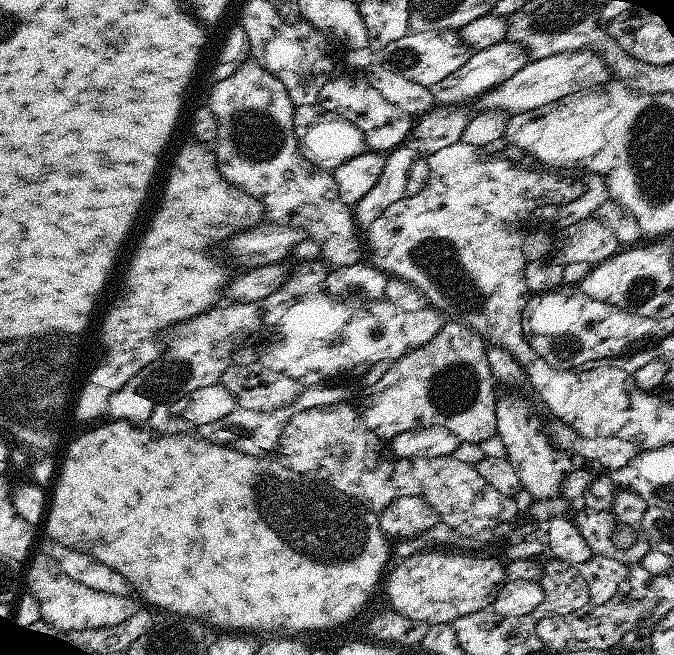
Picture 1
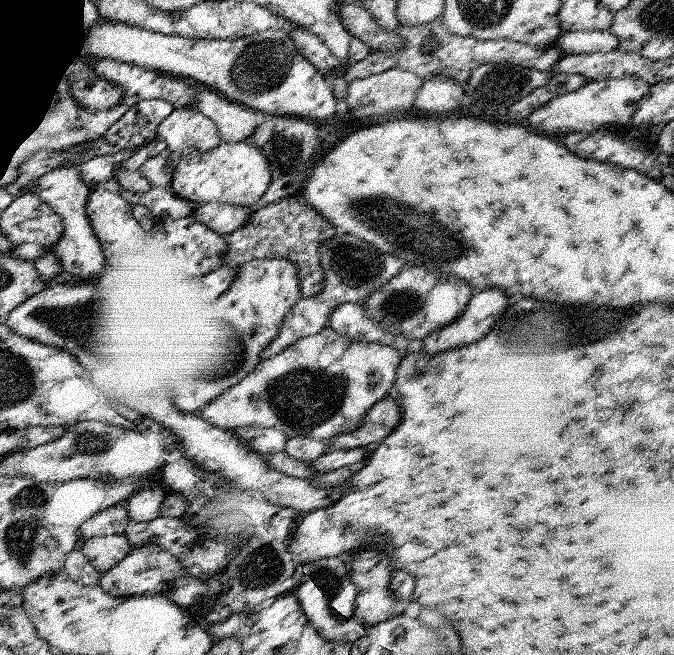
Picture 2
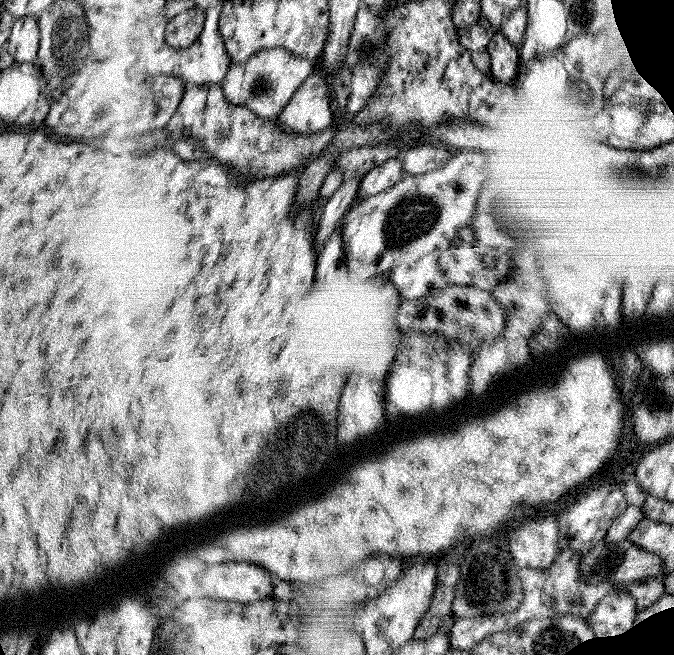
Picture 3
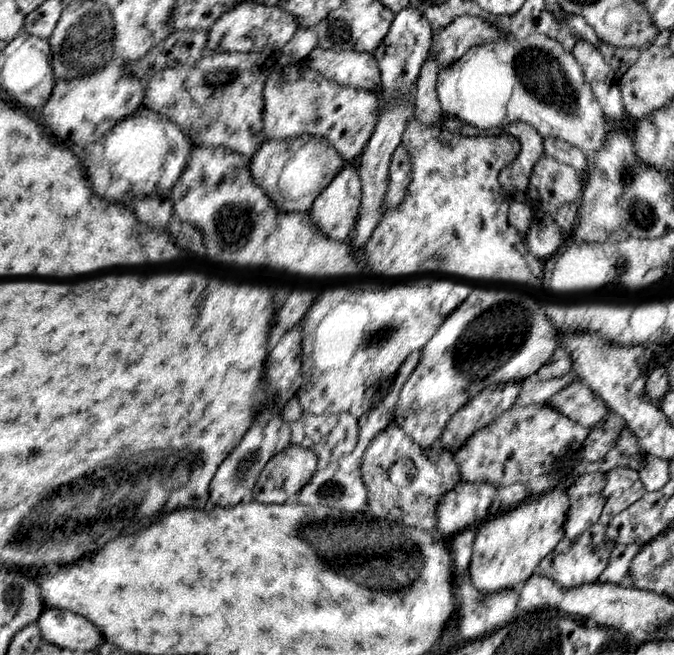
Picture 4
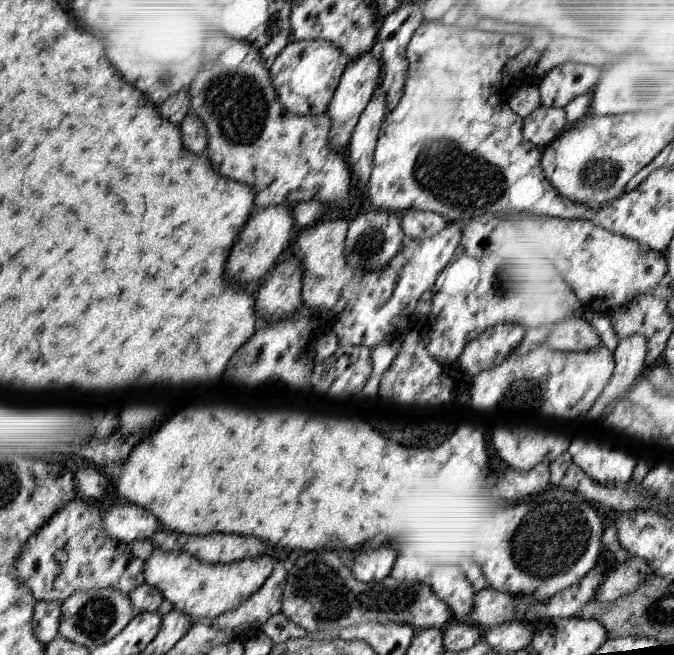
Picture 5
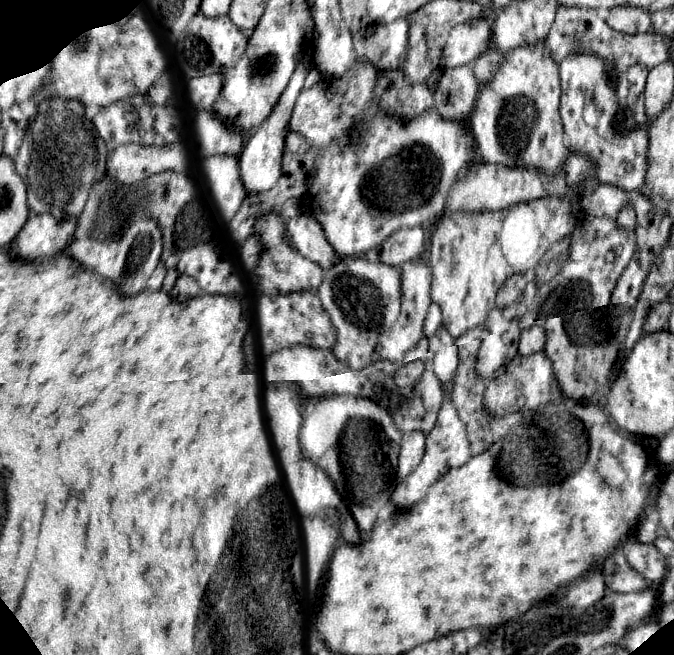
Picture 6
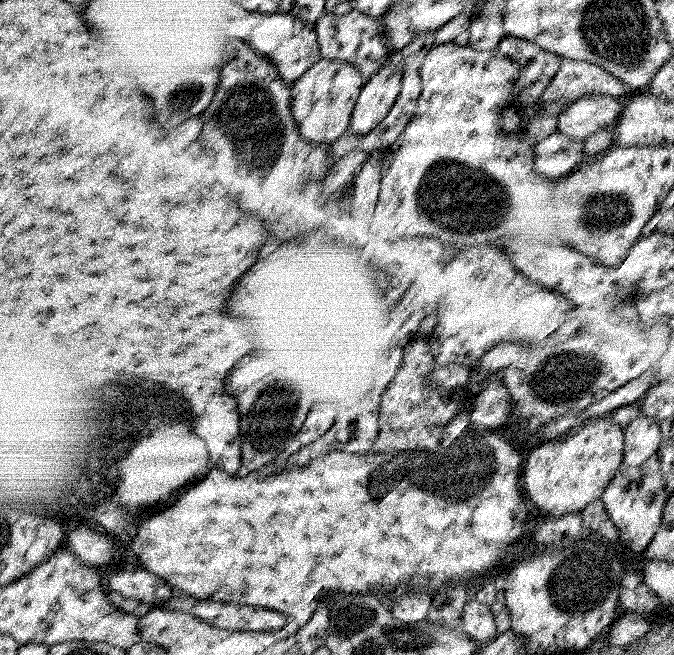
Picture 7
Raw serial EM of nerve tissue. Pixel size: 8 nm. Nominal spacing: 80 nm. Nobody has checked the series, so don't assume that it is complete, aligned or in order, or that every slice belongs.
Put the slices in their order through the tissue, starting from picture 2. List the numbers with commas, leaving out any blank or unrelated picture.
2, 3, 4, 1, 5, 7, 6

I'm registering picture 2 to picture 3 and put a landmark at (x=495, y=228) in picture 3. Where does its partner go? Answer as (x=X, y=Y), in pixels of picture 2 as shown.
(x=249, y=352)

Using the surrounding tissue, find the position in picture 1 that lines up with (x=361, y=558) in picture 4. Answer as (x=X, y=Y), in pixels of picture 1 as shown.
(x=296, y=516)

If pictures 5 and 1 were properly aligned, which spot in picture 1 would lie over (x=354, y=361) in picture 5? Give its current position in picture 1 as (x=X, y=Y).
(x=269, y=382)

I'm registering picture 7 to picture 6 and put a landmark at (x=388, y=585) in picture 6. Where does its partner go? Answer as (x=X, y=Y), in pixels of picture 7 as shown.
(x=242, y=535)

